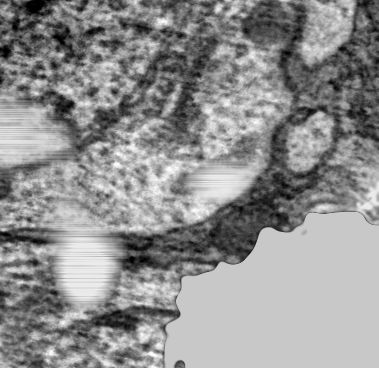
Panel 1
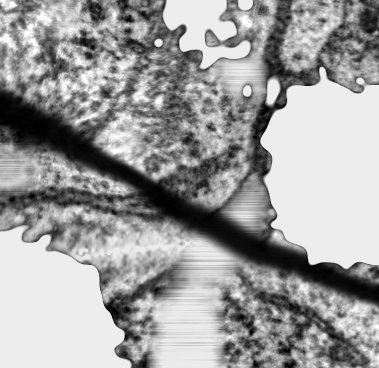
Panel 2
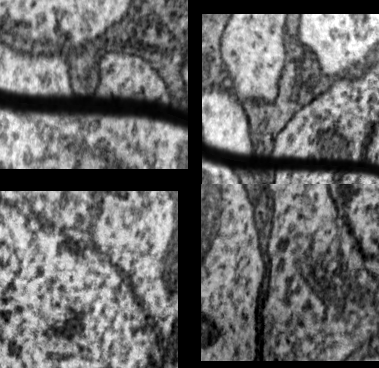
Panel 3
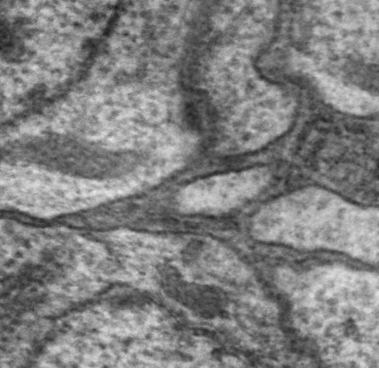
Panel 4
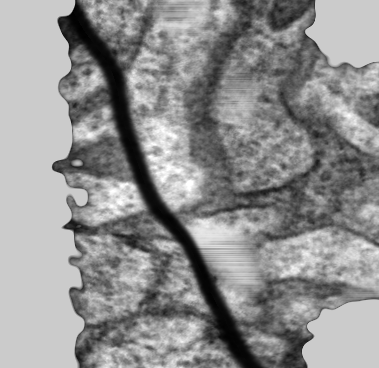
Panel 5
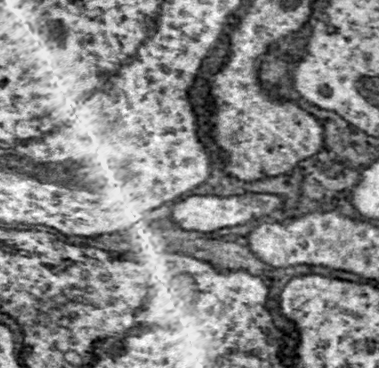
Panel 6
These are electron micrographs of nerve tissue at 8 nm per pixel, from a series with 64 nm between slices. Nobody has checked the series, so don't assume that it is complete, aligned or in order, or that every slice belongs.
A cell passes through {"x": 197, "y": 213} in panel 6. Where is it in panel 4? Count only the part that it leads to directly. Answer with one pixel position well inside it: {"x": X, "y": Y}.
{"x": 220, "y": 195}

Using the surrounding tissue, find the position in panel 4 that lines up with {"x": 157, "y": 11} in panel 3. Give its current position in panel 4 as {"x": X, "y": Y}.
{"x": 336, "y": 139}

